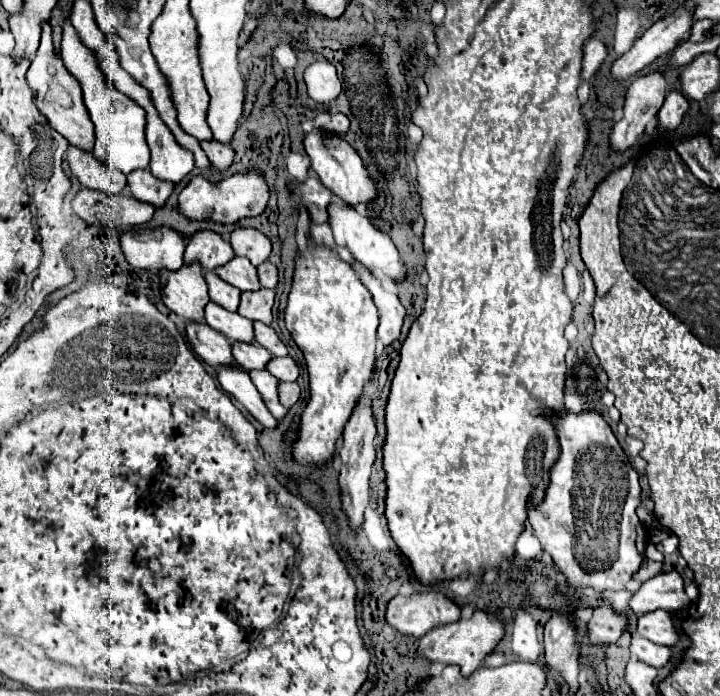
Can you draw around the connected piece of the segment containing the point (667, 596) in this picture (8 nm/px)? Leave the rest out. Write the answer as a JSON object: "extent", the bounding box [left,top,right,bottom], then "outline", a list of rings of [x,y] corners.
{"extent":[630,572,690,614],"outline":[[[664,572],[650,578],[630,598],[630,610],[634,610],[634,614],[646,614],[658,608],[676,612],[688,604],[690,600],[684,594],[682,576],[678,572]]]}

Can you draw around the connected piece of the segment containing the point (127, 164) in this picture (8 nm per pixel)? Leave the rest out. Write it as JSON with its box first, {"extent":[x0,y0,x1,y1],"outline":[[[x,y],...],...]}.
{"extent":[52,4,150,174],"outline":[[[60,4],[58,8],[54,8],[52,18],[58,18],[62,24],[62,60],[66,64],[66,68],[70,70],[70,74],[74,74],[80,84],[82,84],[82,94],[84,94],[84,104],[88,108],[90,120],[96,126],[96,142],[94,142],[94,156],[108,162],[112,168],[118,168],[120,172],[128,174],[132,170],[138,168],[148,168],[148,160],[150,160],[150,150],[146,144],[146,112],[142,108],[138,108],[138,104],[128,98],[126,94],[118,92],[116,88],[110,86],[110,82],[106,80],[100,64],[98,64],[98,56],[80,40],[78,32],[74,30],[72,22],[72,8],[64,10],[64,6]]]}

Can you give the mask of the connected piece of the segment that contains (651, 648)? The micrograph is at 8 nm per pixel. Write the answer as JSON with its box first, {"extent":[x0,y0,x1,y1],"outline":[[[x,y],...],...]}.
{"extent":[630,636,670,668],"outline":[[[632,636],[630,654],[636,660],[646,662],[648,666],[654,666],[654,668],[662,668],[670,660],[670,650],[666,646],[654,644],[654,642],[650,642],[650,640],[642,638],[642,636]]]}

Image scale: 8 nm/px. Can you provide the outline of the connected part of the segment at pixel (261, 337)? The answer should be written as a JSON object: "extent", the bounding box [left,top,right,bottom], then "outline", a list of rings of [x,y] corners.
{"extent":[254,322,286,356],"outline":[[[254,322],[254,340],[264,346],[268,352],[272,352],[274,356],[286,356],[286,346],[282,344],[282,340],[278,338],[278,334],[274,332],[272,326],[266,326],[262,322]]]}

